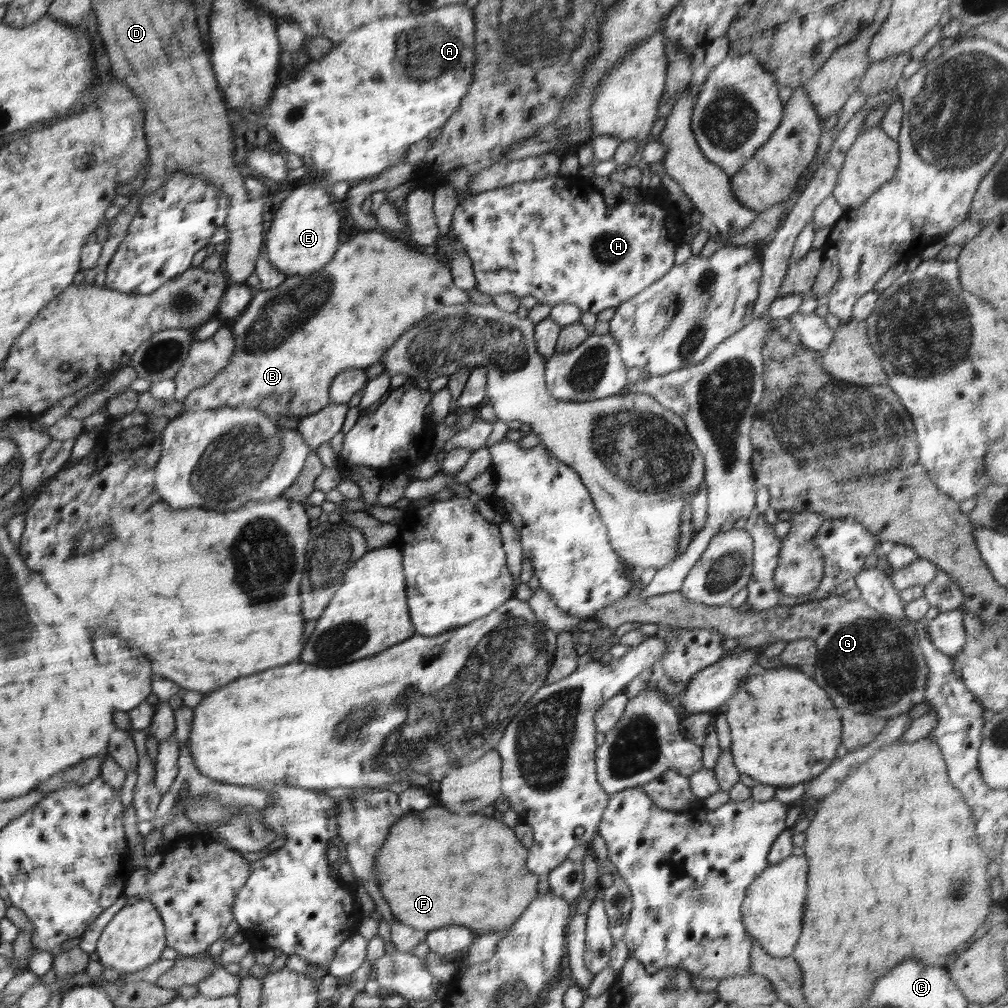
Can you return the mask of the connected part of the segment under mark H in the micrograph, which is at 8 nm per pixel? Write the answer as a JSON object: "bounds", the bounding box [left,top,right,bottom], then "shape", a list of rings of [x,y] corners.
{"bounds":[451,175,676,314],"shape":[[[560,175],[549,176],[542,180],[515,182],[504,188],[481,192],[460,202],[453,212],[451,232],[458,239],[458,243],[464,247],[464,252],[473,265],[476,279],[475,290],[478,292],[484,292],[491,296],[500,294],[500,292],[510,292],[518,300],[532,296],[538,303],[549,304],[551,307],[560,303],[570,303],[578,306],[582,313],[598,314],[606,308],[620,306],[626,300],[632,299],[644,288],[648,288],[650,284],[660,280],[672,266],[675,266],[674,252],[676,252],[676,248],[674,248],[674,242],[668,238],[671,230],[671,218],[667,214],[664,214],[660,208],[622,208],[622,212],[620,212],[620,206],[616,208],[616,214],[614,214],[614,207],[608,208],[606,203],[602,197],[602,190],[595,190],[593,187],[582,191],[578,184],[564,187],[564,180],[560,178]]]}

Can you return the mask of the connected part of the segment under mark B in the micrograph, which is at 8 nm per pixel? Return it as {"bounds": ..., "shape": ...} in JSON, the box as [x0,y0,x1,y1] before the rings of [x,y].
{"bounds":[184,229,470,419],"shape":[[[374,229],[370,231],[359,230],[358,234],[340,244],[338,250],[334,252],[334,258],[320,272],[308,276],[290,276],[284,279],[284,282],[272,290],[255,291],[252,300],[246,310],[236,319],[235,322],[229,324],[234,336],[234,355],[230,357],[230,363],[221,371],[218,371],[218,376],[214,377],[210,383],[190,392],[184,400],[185,412],[198,412],[198,410],[210,410],[210,408],[236,408],[238,404],[242,404],[242,408],[256,408],[260,410],[268,418],[290,418],[296,416],[302,419],[310,416],[315,412],[321,411],[322,408],[330,404],[330,386],[332,380],[348,368],[363,368],[366,369],[372,364],[376,364],[392,346],[394,342],[400,339],[402,334],[412,328],[414,324],[422,322],[430,312],[436,312],[442,304],[468,304],[470,295],[467,291],[458,288],[453,282],[453,276],[448,265],[440,260],[435,253],[429,249],[415,248],[402,243],[400,240],[392,239],[383,231]]]}

